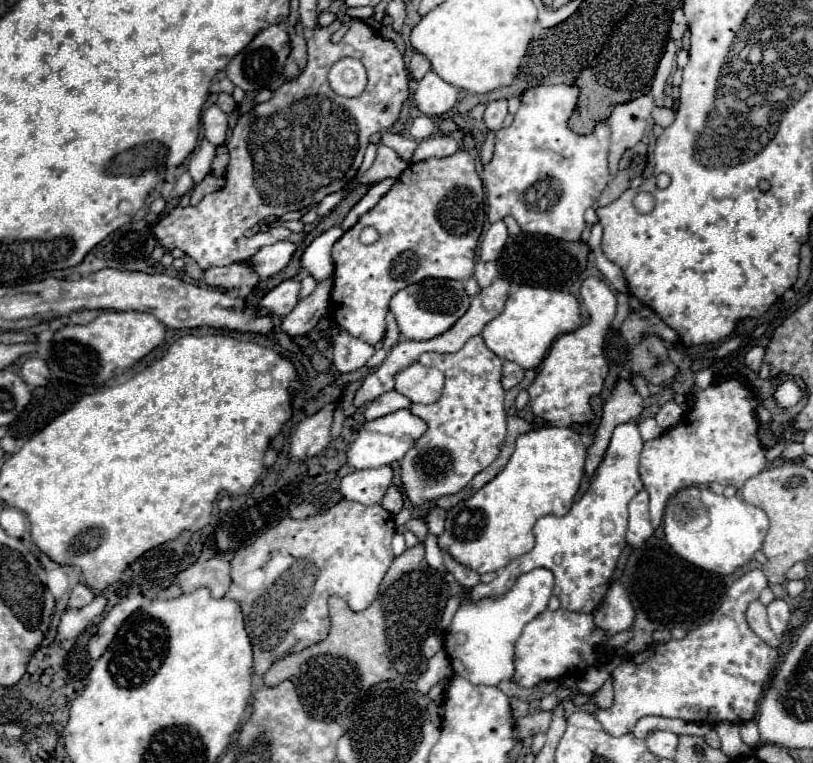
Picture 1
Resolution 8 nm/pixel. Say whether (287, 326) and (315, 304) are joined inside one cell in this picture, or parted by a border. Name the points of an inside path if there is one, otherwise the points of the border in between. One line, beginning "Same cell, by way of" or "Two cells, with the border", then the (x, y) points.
Same cell, by way of (290, 322)

